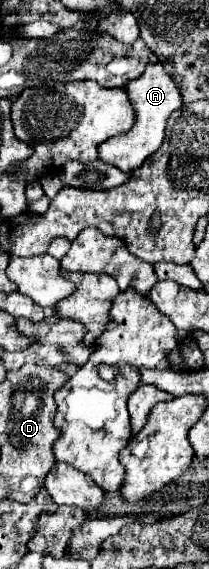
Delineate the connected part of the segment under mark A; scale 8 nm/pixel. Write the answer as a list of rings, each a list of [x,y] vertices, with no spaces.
[[[160,64],[148,66],[144,70],[144,74],[132,82],[126,84],[126,94],[130,98],[130,104],[134,108],[136,114],[136,122],[132,126],[130,132],[126,134],[118,134],[114,138],[104,140],[98,146],[98,158],[106,164],[112,164],[116,168],[120,168],[122,172],[132,172],[136,170],[152,152],[156,152],[162,146],[164,140],[164,128],[166,128],[166,120],[168,116],[182,108],[182,96],[178,86],[172,82],[172,78],[162,70]]]

